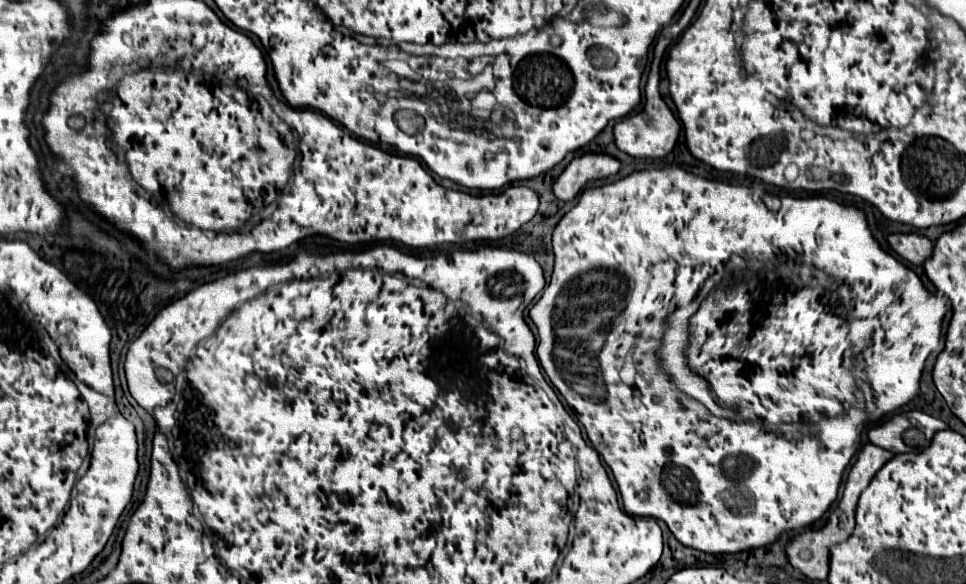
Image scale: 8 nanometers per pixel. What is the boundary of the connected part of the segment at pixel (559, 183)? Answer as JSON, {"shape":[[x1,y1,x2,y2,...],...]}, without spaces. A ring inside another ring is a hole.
{"shape":[[585,153,581,157,573,157,573,161,555,181,553,191,559,199,571,201,589,181,609,177,617,173,619,167,621,167,619,159,605,153]]}

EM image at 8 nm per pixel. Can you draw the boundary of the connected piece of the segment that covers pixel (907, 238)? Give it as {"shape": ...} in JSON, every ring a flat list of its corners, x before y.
{"shape":[[895,233,887,241,897,255,913,265,923,265,933,253,933,241,919,233]]}

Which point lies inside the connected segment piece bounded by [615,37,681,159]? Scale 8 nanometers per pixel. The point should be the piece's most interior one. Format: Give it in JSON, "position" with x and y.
{"position":[653,133]}

